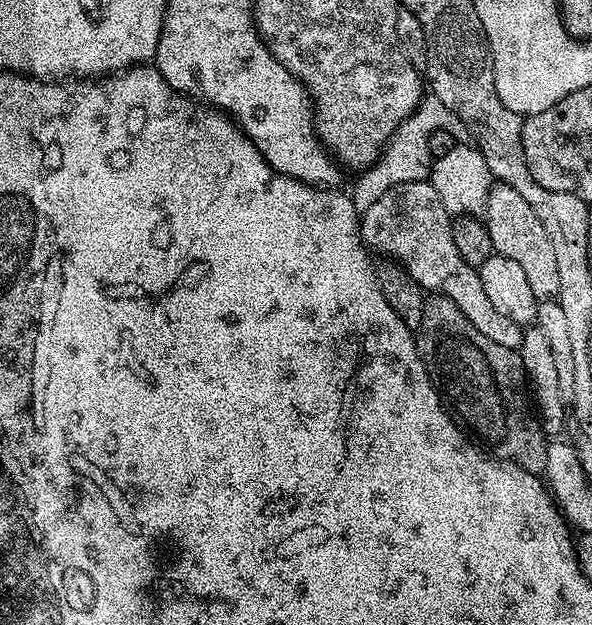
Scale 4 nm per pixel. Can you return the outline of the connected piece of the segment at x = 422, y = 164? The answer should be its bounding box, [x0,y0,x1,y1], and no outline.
[351,95,463,214]

